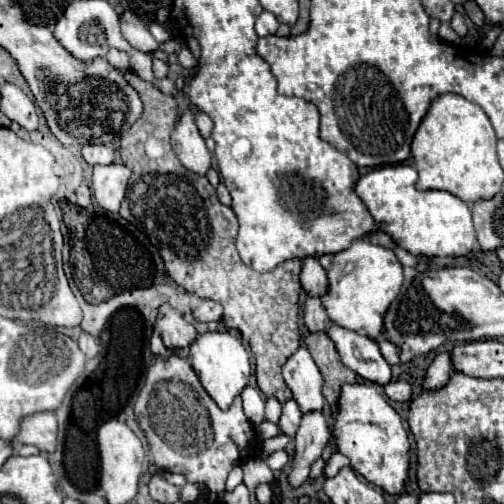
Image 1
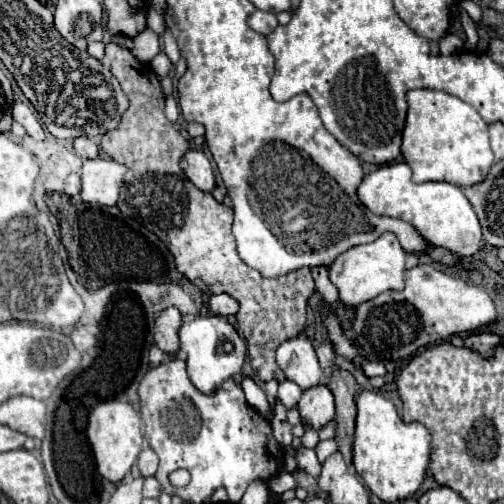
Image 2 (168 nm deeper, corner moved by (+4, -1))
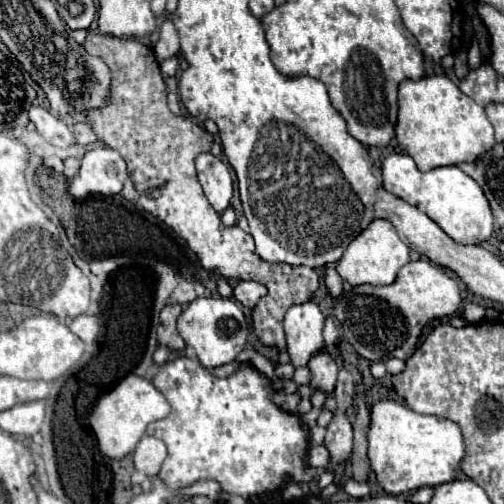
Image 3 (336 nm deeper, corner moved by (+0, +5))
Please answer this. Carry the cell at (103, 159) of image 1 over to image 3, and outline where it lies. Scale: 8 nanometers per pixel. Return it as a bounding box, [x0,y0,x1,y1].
[75,122,97,146]

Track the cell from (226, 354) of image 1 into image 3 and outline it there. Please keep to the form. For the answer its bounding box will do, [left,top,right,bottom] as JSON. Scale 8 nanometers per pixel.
[177,298,247,368]

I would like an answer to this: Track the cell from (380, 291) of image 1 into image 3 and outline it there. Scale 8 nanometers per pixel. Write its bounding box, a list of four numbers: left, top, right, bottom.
[337,220,409,286]

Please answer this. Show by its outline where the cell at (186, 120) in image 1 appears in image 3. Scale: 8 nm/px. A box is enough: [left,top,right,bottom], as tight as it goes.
[195,152,233,212]

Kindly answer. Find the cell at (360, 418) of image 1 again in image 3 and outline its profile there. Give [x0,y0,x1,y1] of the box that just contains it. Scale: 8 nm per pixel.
[367,398,463,494]

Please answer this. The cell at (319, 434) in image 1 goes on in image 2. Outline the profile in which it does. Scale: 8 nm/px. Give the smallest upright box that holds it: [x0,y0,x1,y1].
[299,384,335,430]

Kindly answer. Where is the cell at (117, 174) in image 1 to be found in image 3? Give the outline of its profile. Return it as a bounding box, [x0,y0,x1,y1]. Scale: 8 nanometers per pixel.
[69,148,127,198]

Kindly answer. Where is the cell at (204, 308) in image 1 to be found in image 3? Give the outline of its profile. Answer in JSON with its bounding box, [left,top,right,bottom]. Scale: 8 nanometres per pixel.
[233,282,267,308]

